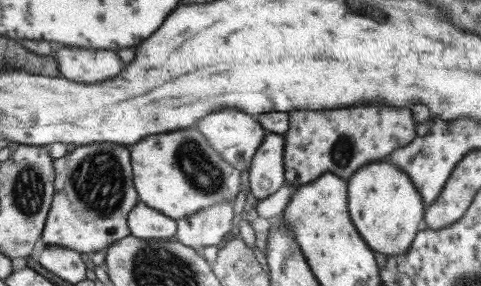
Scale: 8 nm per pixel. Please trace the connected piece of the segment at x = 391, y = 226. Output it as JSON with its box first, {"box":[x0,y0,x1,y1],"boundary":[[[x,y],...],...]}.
{"box":[348,161,427,259],"boundary":[[[389,161],[371,163],[348,179],[348,206],[366,243],[387,259],[408,253],[425,224],[427,205],[421,192],[408,172]]]}

